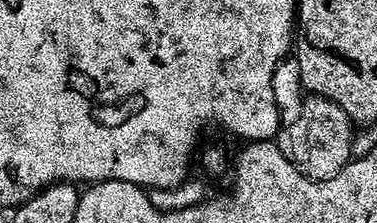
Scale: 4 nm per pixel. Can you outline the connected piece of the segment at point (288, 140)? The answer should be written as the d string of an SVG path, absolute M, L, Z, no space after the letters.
M309 95L305 97L296 119L283 125L274 141L286 160L294 164L300 174L315 182L325 182L351 161L353 137L354 124L340 105L324 97Z

